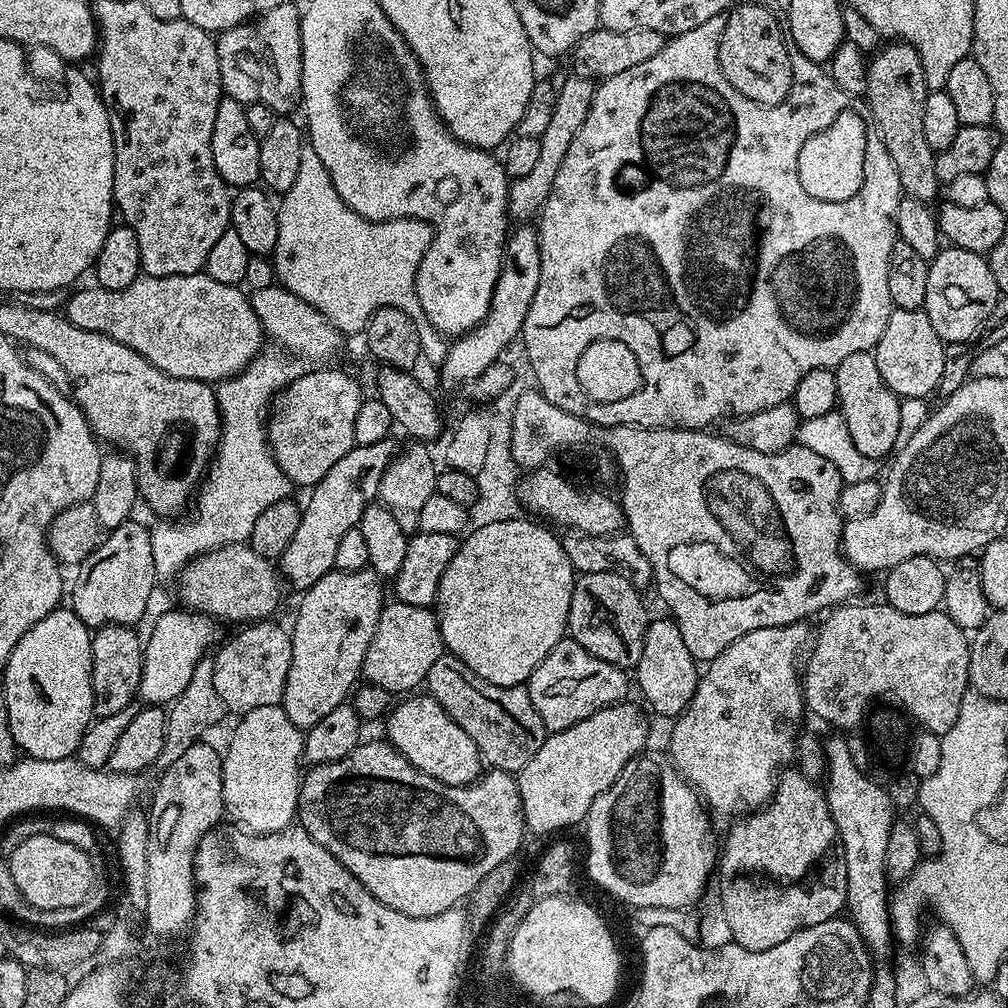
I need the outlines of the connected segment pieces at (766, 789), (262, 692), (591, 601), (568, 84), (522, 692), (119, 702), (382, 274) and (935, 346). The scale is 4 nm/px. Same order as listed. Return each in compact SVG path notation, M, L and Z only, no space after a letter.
M807 623L787 624L786 626L770 626L762 630L750 630L750 634L742 634L742 638L738 638L734 642L730 642L730 646L726 646L726 650L722 650L722 654L718 654L713 660L707 661L706 667L700 672L700 681L696 684L694 690L694 698L686 706L686 710L682 715L675 717L673 726L673 738L670 740L667 751L670 753L670 759L676 765L676 769L680 771L681 776L696 789L697 796L700 797L705 809L713 817L716 816L732 816L743 813L744 807L748 810L756 810L768 803L772 799L772 794L776 790L776 781L778 779L778 770L793 763L794 757L798 752L798 731L796 727L800 724L800 719L806 716L806 705L804 702L804 693L802 691L802 672L796 668L796 659L803 657L810 648L810 632L808 636Z
M253 622L241 627L233 640L219 645L220 653L214 656L214 690L218 690L218 698L222 698L225 709L229 713L243 714L262 706L279 705L283 698L286 678L291 664L291 640L287 627L279 628L276 622Z
M580 574L576 577L576 585L570 598L570 614L568 615L567 635L577 640L582 647L590 650L594 658L602 658L602 662L610 662L614 666L625 670L635 669L638 658L642 658L644 645L645 621L640 621L644 616L644 600L641 593L626 578L618 578L618 574Z
M580 75L568 76L564 81L559 81L554 102L554 114L550 118L550 123L546 125L546 131L539 138L538 162L528 173L515 177L509 183L508 214L513 221L531 221L543 209L550 190L554 186L554 178L558 178L562 158L566 158L566 150L570 150L570 142L574 142L574 134L582 130L582 122L586 122L586 114L590 114L594 84L587 75Z
M445 654L430 666L426 692L439 702L450 718L454 718L454 722L458 722L458 726L462 726L462 730L466 730L466 734L470 734L470 738L474 738L474 746L478 746L485 765L501 772L519 774L526 762L538 754L546 729L538 710L534 710L534 702L530 702L527 687L494 686L478 678L466 662Z
M107 624L105 628L98 628L92 632L92 711L97 717L115 714L124 710L137 699L140 691L140 675L142 674L142 662L144 661L144 649L142 647L142 636L136 633L135 627L127 624Z
M311 146L304 147L302 162L298 165L298 178L294 178L294 186L290 186L290 190L286 190L278 200L278 242L274 253L277 281L286 290L298 294L298 298L310 302L310 306L321 312L328 323L345 337L355 332L356 335L363 333L368 327L368 319L380 308L402 310L402 314L410 314L410 318L414 318L414 326L418 326L423 359L429 360L433 366L443 364L449 341L442 338L442 334L425 318L416 297L416 272L432 241L432 225L408 214L380 218L384 220L367 220L366 217L364 212L356 212L342 202L318 154L314 154Z
M893 308L886 330L882 330L882 338L878 338L874 355L885 386L896 396L908 400L928 398L932 391L935 393L939 389L942 366L946 363L944 351L946 345L938 338L934 326L930 326L930 318L924 311Z

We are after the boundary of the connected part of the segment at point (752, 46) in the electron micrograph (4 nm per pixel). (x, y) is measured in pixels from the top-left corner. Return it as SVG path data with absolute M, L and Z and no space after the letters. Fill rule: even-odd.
M754 2L739 4L724 16L724 29L718 42L718 62L722 66L722 74L726 74L726 82L730 82L738 94L746 94L750 102L767 108L778 106L792 85L792 67L784 41L785 25L781 17L766 10L766 6L758 6Z

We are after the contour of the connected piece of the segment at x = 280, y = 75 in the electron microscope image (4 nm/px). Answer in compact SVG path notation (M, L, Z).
M286 2L215 37L220 86L227 99L245 106L265 104L277 114L292 114L295 108L297 111L302 94L301 15L299 7Z

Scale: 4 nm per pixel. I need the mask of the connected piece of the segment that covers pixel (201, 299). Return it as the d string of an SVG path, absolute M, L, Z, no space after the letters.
M204 272L185 276L141 274L126 290L91 287L69 295L62 309L68 321L130 346L130 350L174 378L215 385L238 375L265 347L264 327L249 293L235 284L214 282Z

